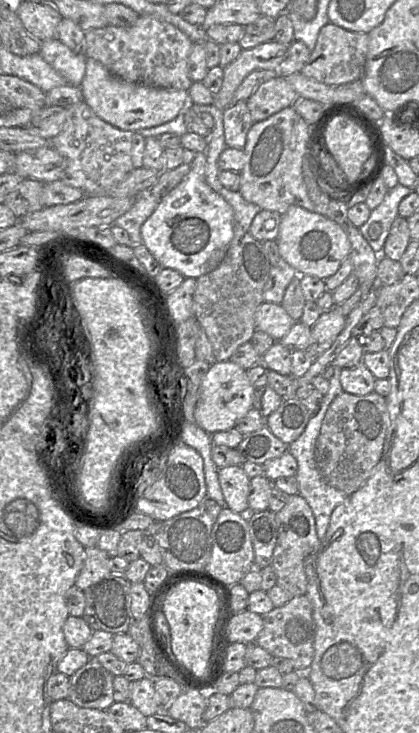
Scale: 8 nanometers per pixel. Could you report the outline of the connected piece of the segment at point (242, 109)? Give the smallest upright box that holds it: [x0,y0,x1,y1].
[223,100,255,150]

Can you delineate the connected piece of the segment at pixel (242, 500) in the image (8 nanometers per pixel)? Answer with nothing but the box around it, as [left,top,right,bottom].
[218,465,250,514]

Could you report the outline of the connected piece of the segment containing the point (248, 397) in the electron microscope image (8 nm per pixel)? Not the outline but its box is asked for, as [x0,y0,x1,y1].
[194,360,255,435]

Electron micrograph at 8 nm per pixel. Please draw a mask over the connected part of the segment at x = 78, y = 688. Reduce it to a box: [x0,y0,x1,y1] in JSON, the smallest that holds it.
[68,658,114,710]

